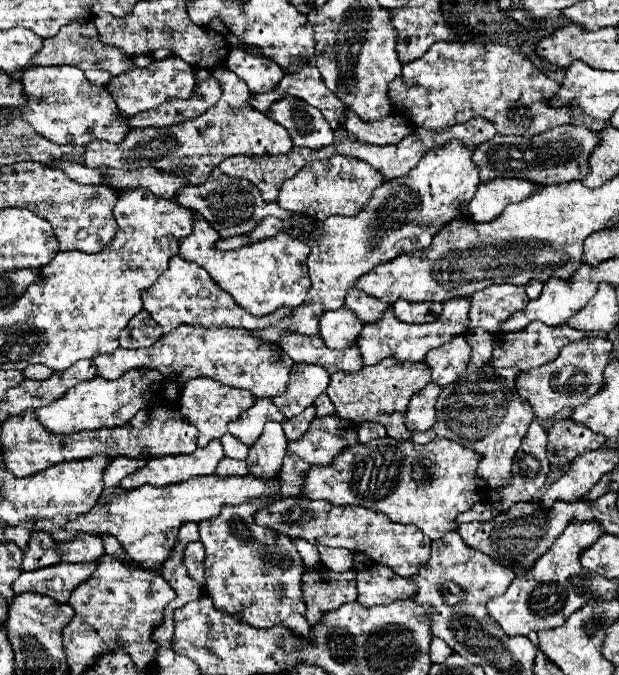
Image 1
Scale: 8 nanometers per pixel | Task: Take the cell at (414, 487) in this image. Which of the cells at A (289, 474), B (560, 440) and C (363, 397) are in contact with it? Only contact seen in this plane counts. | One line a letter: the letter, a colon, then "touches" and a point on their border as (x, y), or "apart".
A: touches (303, 480)
B: apart
C: touches (397, 439)

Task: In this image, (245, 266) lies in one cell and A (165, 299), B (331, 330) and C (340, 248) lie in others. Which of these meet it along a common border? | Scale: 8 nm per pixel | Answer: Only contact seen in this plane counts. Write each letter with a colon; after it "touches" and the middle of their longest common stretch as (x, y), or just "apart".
A: touches (228, 292)
B: apart
C: touches (308, 277)

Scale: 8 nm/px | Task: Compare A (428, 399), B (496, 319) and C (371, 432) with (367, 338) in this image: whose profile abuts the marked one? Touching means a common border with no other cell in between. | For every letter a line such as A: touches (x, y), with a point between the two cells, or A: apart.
A: apart
B: touches (468, 313)
C: apart

